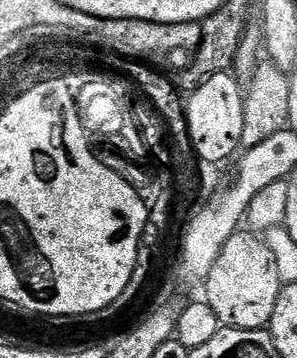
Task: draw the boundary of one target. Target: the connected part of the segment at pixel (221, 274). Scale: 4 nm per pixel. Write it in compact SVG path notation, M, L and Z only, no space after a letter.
M236 232L227 241L225 248L221 248L221 256L217 256L217 264L213 264L205 280L207 286L205 301L209 304L209 308L213 308L213 312L217 312L220 327L233 330L261 330L270 327L281 283L277 276L277 264L273 264L273 252L269 252L269 244L258 233L243 233Z

